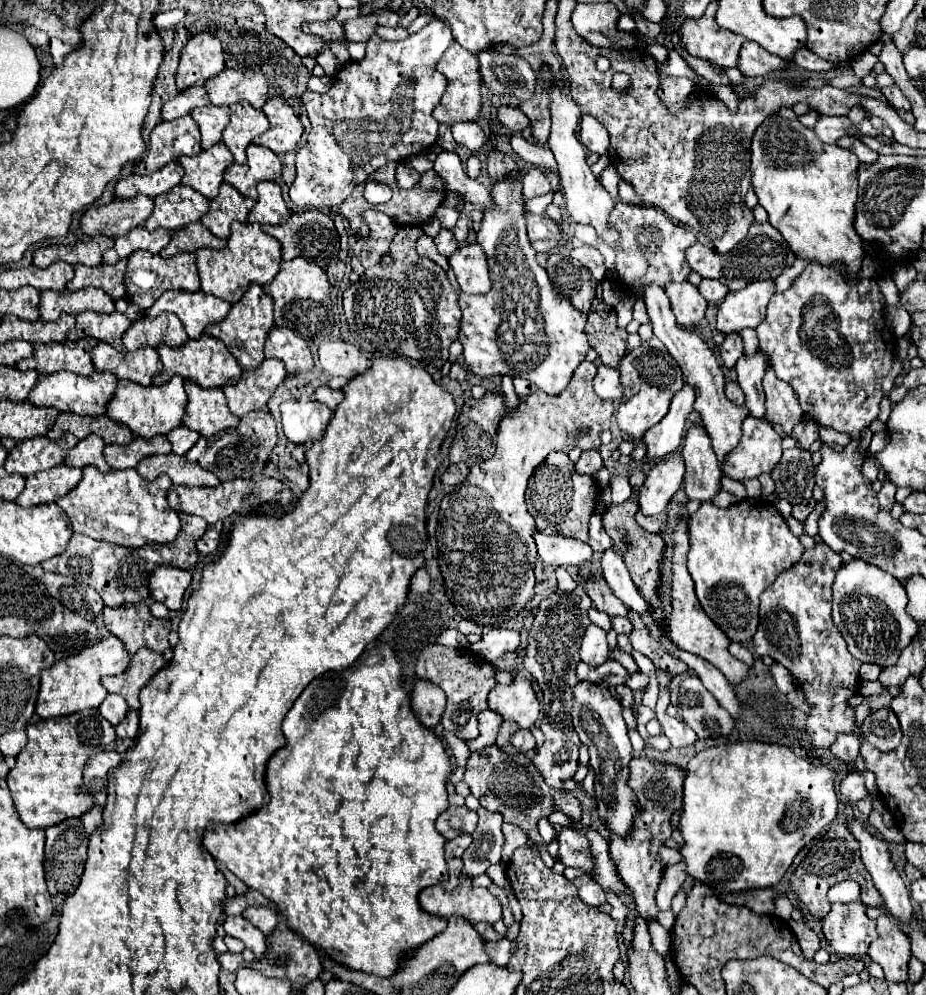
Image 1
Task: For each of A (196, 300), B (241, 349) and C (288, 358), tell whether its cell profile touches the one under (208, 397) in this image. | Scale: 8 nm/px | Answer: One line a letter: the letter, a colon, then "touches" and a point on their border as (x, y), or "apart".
A: apart
B: apart
C: apart

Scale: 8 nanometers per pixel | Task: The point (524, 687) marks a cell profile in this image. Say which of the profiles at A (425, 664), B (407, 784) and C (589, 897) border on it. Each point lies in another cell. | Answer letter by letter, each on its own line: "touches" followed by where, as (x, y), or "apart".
A: touches (488, 695)
B: apart
C: apart

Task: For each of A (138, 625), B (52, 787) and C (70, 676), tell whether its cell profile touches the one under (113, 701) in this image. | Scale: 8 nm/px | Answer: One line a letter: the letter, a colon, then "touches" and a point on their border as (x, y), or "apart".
A: apart
B: touches (104, 717)
C: touches (103, 700)

